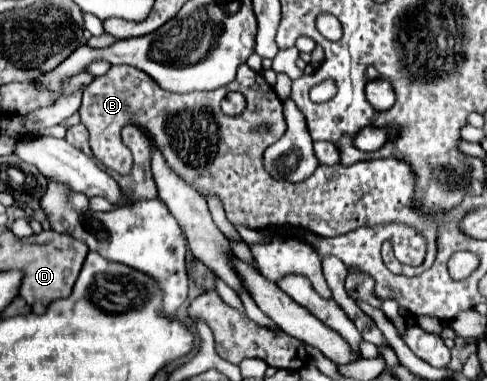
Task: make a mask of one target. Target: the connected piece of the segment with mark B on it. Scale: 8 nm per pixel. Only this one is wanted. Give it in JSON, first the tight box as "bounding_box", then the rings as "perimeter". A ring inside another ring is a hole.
{"bounding_box":[80,64,436,276],"perimeter":[[[246,64],[238,68],[238,76],[234,82],[230,82],[224,88],[218,88],[214,92],[188,92],[188,94],[174,94],[162,90],[146,72],[134,68],[134,66],[112,66],[104,76],[94,78],[94,82],[86,88],[82,96],[82,108],[80,108],[80,118],[82,124],[90,132],[90,148],[94,156],[106,166],[116,170],[122,176],[128,176],[132,172],[132,152],[124,146],[122,142],[122,128],[128,124],[142,126],[144,130],[150,132],[150,136],[156,140],[158,150],[166,158],[166,164],[184,180],[190,182],[198,194],[204,198],[208,196],[218,196],[228,220],[234,226],[244,226],[250,230],[266,230],[266,228],[278,228],[278,226],[294,226],[294,228],[304,228],[310,230],[318,236],[340,236],[348,234],[360,226],[376,226],[376,224],[386,224],[386,222],[402,222],[412,228],[416,228],[426,240],[428,240],[428,250],[426,258],[420,266],[408,266],[400,264],[392,252],[384,252],[384,263],[394,274],[404,276],[418,276],[426,268],[432,266],[434,256],[436,256],[436,224],[428,218],[422,218],[418,212],[410,208],[412,202],[412,192],[414,192],[414,174],[406,166],[406,162],[396,160],[396,158],[382,158],[382,160],[366,160],[358,162],[352,166],[318,166],[318,170],[304,182],[300,184],[290,184],[290,182],[276,182],[262,166],[262,152],[278,142],[282,134],[286,132],[286,120],[282,114],[282,102],[278,94],[272,90],[272,86],[264,80],[262,74],[250,70]],[[236,88],[236,92],[246,96],[246,110],[240,116],[224,116],[220,112],[220,102],[222,98]],[[258,124],[270,124],[270,130],[266,134],[252,134],[252,128]]]}

